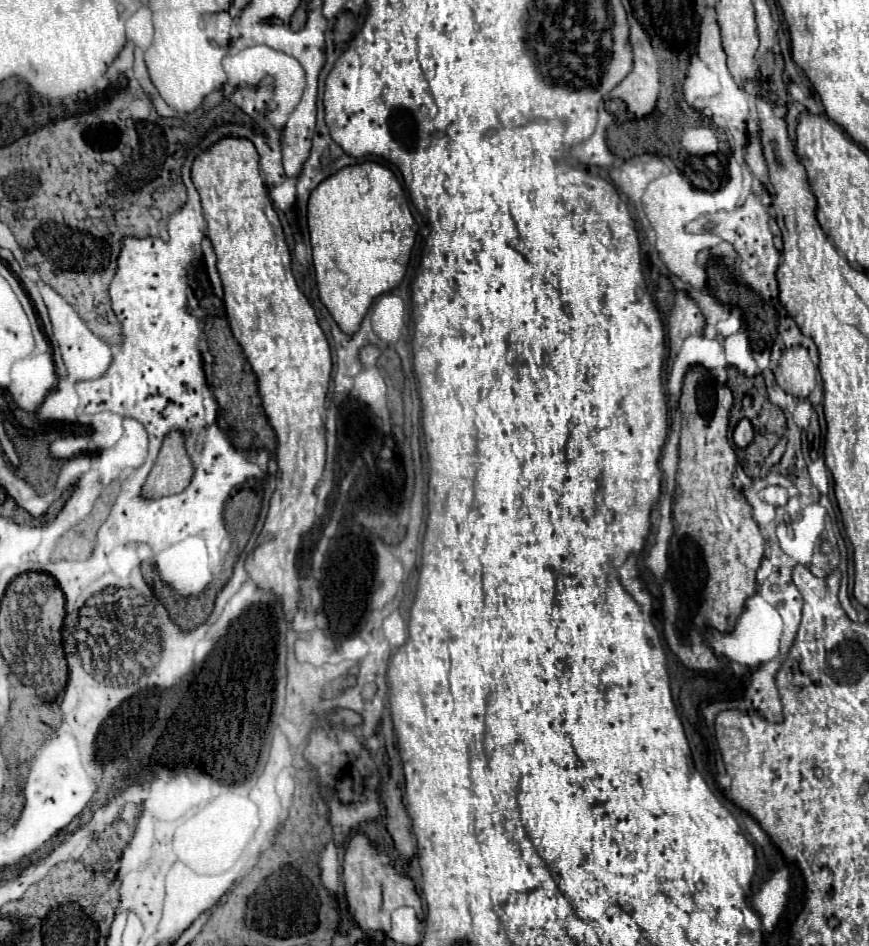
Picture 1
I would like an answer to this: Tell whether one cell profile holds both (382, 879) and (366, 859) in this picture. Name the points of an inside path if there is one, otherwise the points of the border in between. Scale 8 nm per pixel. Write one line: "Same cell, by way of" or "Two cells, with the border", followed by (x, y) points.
Same cell, by way of (379, 867)

